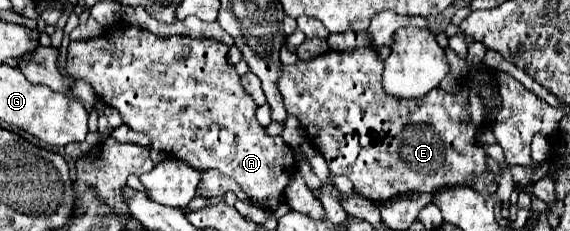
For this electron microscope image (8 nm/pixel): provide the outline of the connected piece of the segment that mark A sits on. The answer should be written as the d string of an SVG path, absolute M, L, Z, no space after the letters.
M117 21L115 25L105 27L103 35L95 39L71 41L67 71L75 79L89 81L97 97L107 107L115 107L119 111L125 125L133 131L147 133L151 137L151 147L197 169L219 169L223 175L235 179L251 199L269 201L271 209L277 209L289 183L289 175L295 173L295 155L281 137L269 137L257 123L257 105L249 99L249 95L245 95L245 91L241 91L239 75L225 59L227 51L229 47L215 39L163 39L127 21Z

